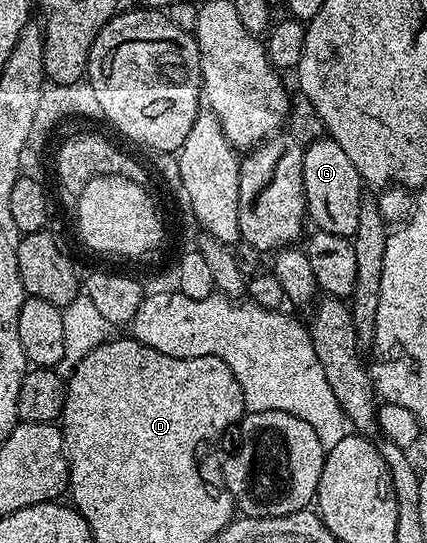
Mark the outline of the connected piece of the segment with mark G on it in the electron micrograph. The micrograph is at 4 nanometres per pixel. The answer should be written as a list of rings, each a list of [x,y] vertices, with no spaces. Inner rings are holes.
[[[322,137],[305,147],[305,156],[303,157],[305,210],[308,218],[311,220],[312,226],[316,230],[344,235],[346,237],[353,236],[355,225],[357,224],[355,218],[355,195],[353,199],[353,191],[358,190],[357,192],[360,192],[362,190],[360,187],[363,187],[361,175],[355,169],[355,165],[351,165],[351,157],[347,157],[347,153],[343,153],[343,149],[339,149],[339,145],[335,140]]]

